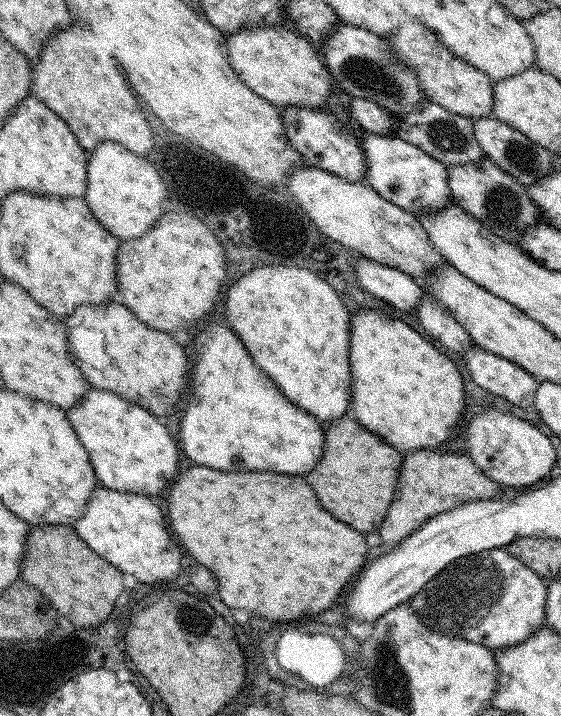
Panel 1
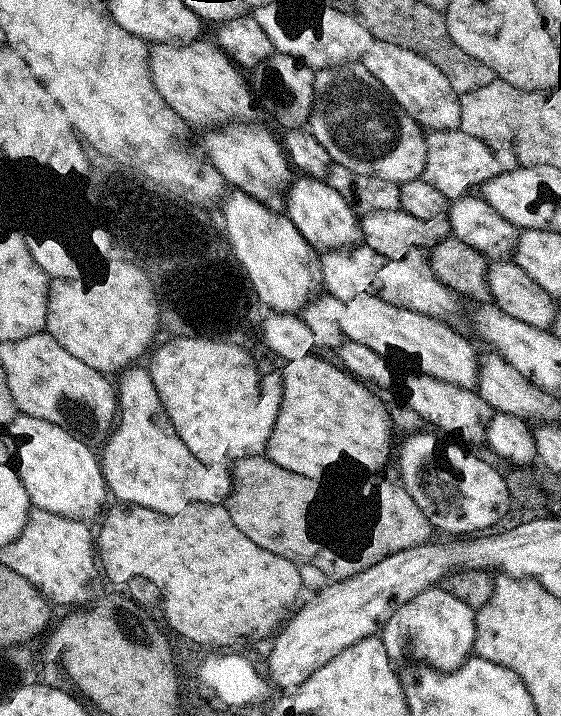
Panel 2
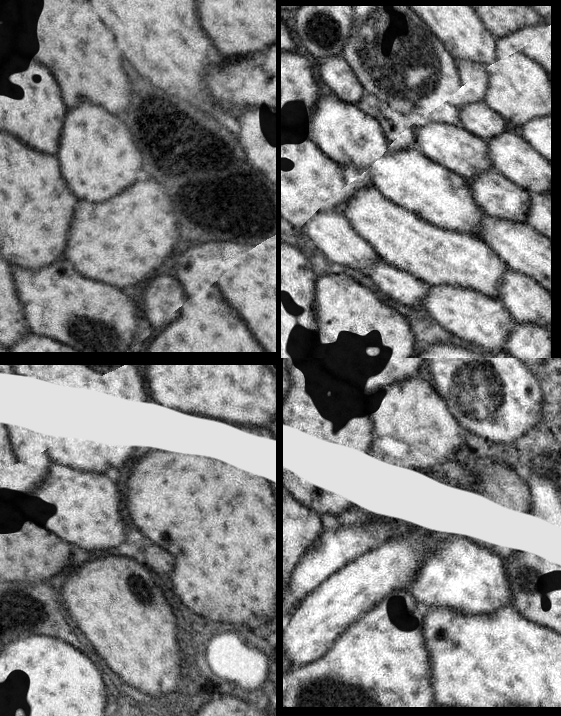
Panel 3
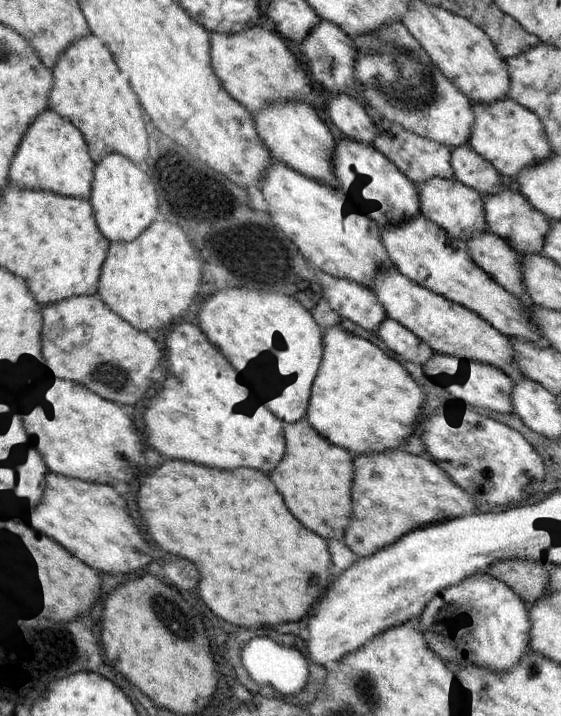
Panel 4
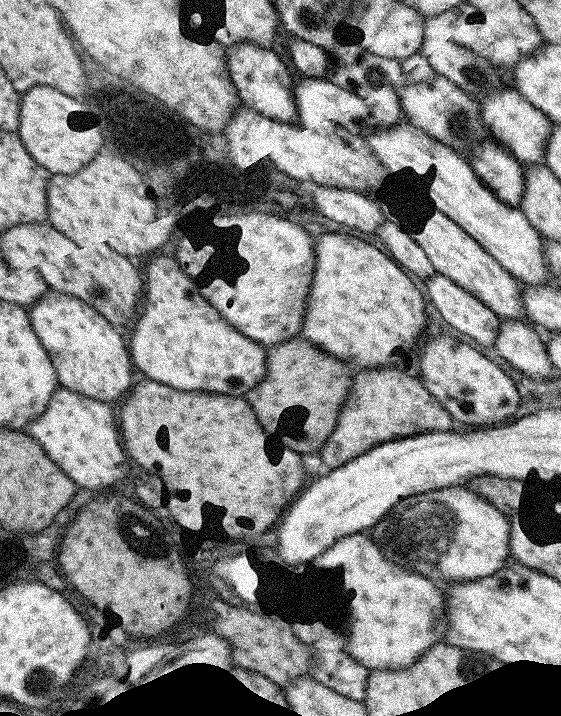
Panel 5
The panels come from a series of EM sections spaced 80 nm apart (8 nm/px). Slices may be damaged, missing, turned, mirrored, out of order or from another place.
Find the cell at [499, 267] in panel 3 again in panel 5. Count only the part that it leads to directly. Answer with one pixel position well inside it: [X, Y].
[449, 249]

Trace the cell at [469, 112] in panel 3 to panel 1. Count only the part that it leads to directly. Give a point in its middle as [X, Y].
[518, 157]

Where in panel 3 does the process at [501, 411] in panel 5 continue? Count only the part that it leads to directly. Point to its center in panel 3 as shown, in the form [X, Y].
[488, 389]

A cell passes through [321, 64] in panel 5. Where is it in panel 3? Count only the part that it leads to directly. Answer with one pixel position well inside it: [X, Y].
[337, 73]

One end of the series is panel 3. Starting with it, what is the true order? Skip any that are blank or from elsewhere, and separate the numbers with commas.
3, 2, 4, 5, 1

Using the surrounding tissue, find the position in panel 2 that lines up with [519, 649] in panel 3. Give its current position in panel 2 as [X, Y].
[474, 685]

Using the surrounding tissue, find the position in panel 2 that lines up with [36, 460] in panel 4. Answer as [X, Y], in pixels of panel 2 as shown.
[29, 501]

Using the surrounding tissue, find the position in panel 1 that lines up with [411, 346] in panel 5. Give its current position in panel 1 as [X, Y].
[444, 417]

